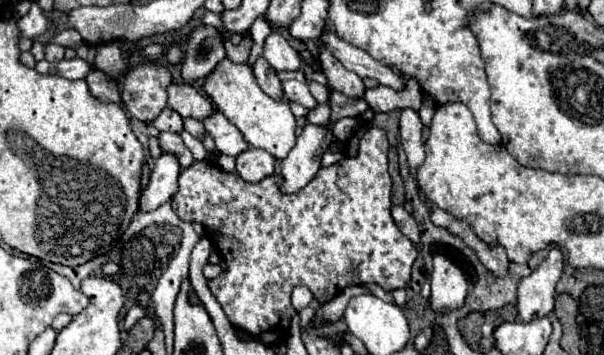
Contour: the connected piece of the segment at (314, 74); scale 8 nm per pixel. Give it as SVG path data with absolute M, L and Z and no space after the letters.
M270 33L264 41L264 59L276 69L276 71L302 71L308 81L318 81L322 85L328 85L326 75L322 71L312 71L300 61L300 55L290 47L290 43L280 33Z

